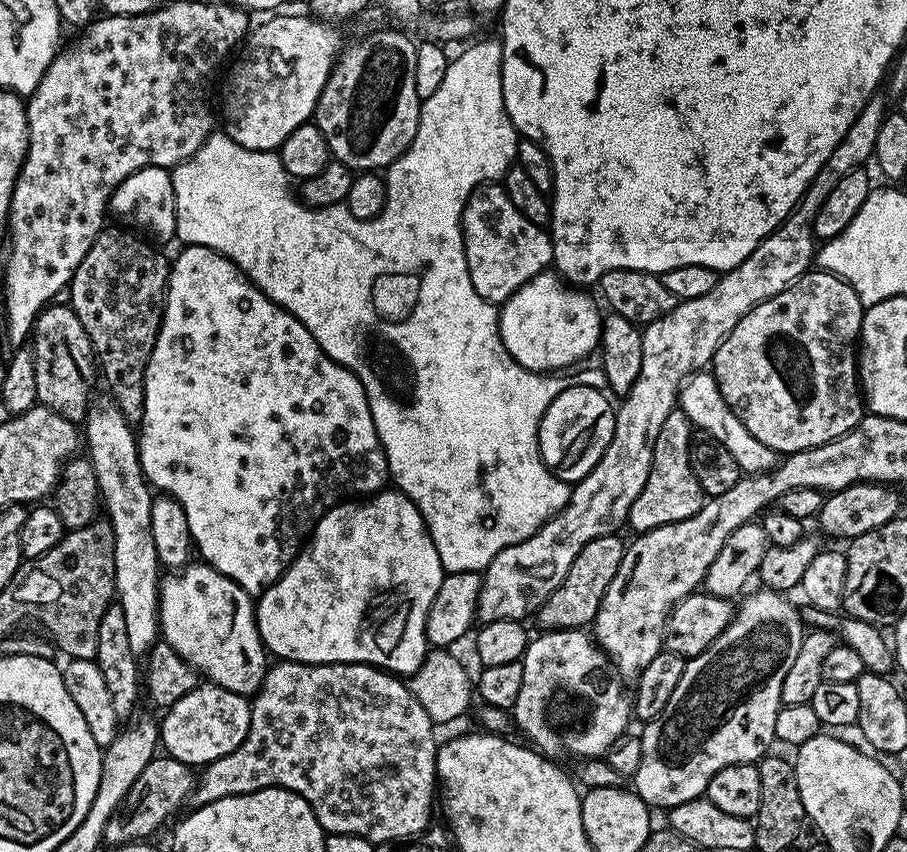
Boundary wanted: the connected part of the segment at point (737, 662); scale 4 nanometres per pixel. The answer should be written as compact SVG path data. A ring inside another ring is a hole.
M766 587L759 591L753 596L745 595L722 634L718 634L702 654L685 663L682 678L670 702L666 702L666 710L643 725L644 732L640 736L642 762L638 762L634 791L653 809L667 810L682 802L701 799L707 793L710 778L714 778L718 770L735 764L756 764L776 740L776 723L782 707L782 682L802 646L806 624L785 593Z

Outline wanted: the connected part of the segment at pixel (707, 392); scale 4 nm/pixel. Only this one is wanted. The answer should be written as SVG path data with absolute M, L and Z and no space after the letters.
M701 370L685 379L680 389L678 406L686 414L693 429L718 438L718 442L722 442L722 446L726 446L726 450L730 450L730 455L734 457L734 462L738 462L741 473L767 472L776 467L778 453L770 446L766 446L766 442L758 442L758 438L754 438L754 434L750 434L750 430L746 430L746 426L742 426L738 414L734 414L734 410L730 410L730 406L726 406L722 394L718 390L716 377L712 375L711 371Z

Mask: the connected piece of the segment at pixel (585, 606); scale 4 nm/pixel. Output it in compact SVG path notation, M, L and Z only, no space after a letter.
M613 534L594 538L594 542L586 542L582 550L578 550L578 558L570 566L566 578L546 598L540 607L538 621L540 628L555 630L557 628L583 628L587 629L598 614L598 606L602 606L602 598L606 598L606 590L610 590L610 582L614 582L614 574L618 574L618 566L622 566L622 558L626 547L625 541L620 541L619 535Z

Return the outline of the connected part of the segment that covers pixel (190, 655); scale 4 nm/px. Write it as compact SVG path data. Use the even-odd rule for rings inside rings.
M192 562L179 574L163 577L160 636L201 677L220 688L246 697L260 691L269 665L264 664L266 649L260 641L253 597L212 565Z

